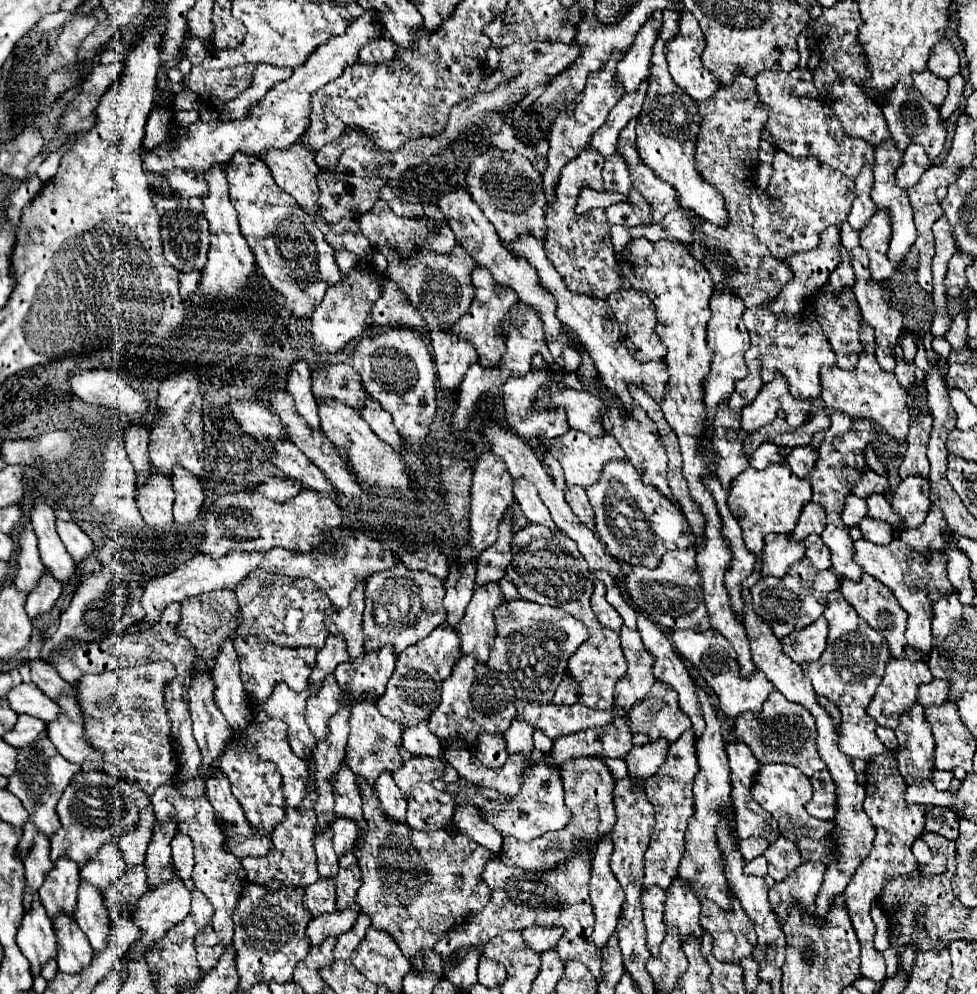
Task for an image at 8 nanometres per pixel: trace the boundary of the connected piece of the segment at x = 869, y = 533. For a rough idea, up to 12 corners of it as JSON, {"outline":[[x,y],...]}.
{"outline":[[864,518],[862,536],[874,544],[894,540],[894,528],[882,520]]}

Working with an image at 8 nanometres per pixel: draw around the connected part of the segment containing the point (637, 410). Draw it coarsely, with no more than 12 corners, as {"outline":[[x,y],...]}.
{"outline":[[634,402],[620,416],[604,414],[604,430],[618,440],[644,484],[674,502],[666,480],[668,456],[656,424]]}

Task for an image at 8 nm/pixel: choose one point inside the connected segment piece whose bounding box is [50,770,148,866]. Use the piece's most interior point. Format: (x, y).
(91, 807)

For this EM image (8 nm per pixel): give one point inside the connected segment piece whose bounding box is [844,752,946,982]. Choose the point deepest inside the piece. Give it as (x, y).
(898, 824)

